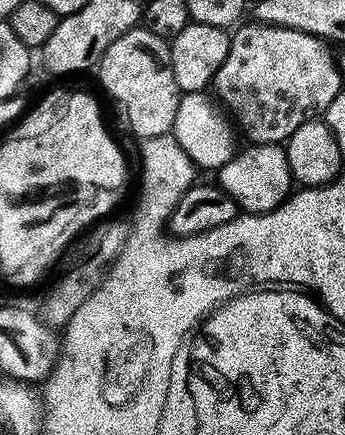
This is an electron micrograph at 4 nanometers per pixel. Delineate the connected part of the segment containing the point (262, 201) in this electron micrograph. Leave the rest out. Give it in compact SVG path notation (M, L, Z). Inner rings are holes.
M276 143L243 146L227 164L216 171L216 182L243 212L251 215L263 215L276 210L290 198L295 186L285 146Z

